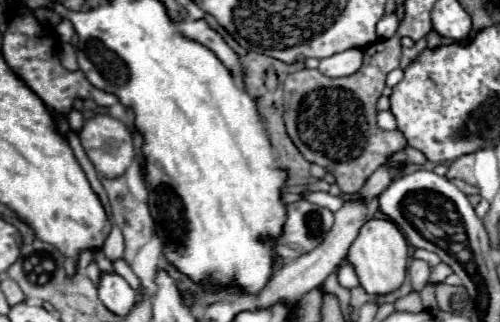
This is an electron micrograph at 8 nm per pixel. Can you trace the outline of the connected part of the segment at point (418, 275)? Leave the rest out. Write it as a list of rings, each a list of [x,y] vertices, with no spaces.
[[[412,259],[410,267],[408,267],[408,275],[412,279],[414,291],[420,291],[420,289],[424,289],[430,283],[430,265],[426,261]]]

